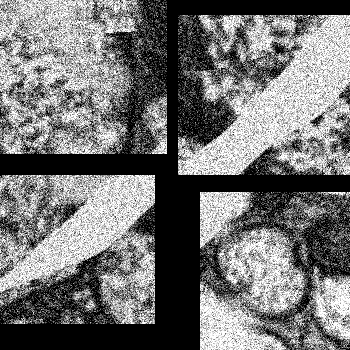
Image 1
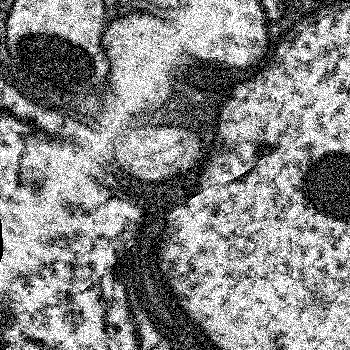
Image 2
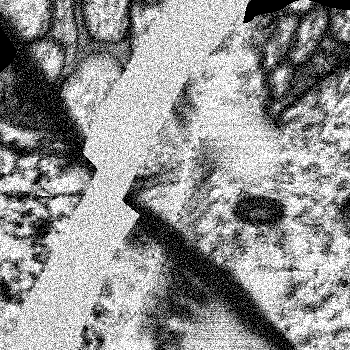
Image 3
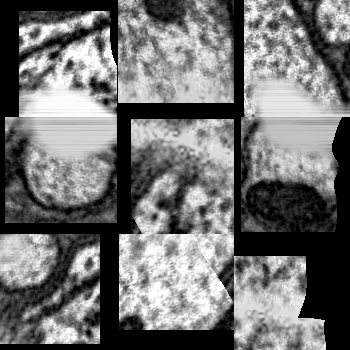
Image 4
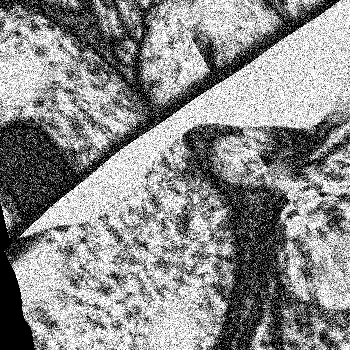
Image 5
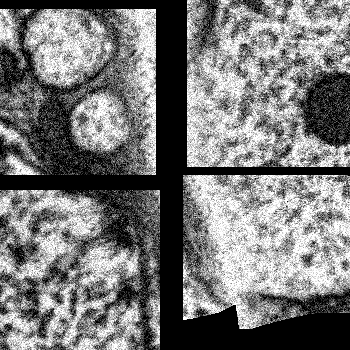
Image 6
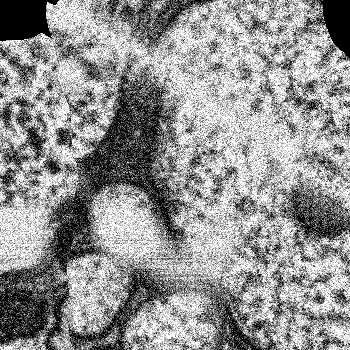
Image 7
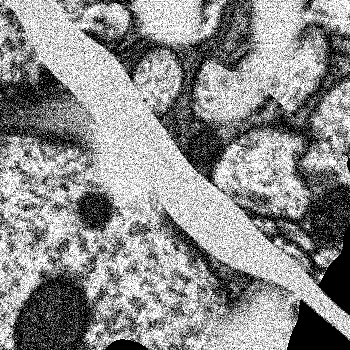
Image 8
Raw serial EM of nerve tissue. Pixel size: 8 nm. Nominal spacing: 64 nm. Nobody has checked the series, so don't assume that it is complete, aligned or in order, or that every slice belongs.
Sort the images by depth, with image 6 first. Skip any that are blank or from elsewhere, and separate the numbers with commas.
6, 1, 7, 5, 2, 8, 3, 4

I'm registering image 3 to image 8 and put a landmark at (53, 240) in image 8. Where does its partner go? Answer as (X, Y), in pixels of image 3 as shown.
(316, 236)

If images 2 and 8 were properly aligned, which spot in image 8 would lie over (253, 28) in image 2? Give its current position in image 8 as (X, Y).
(247, 197)

